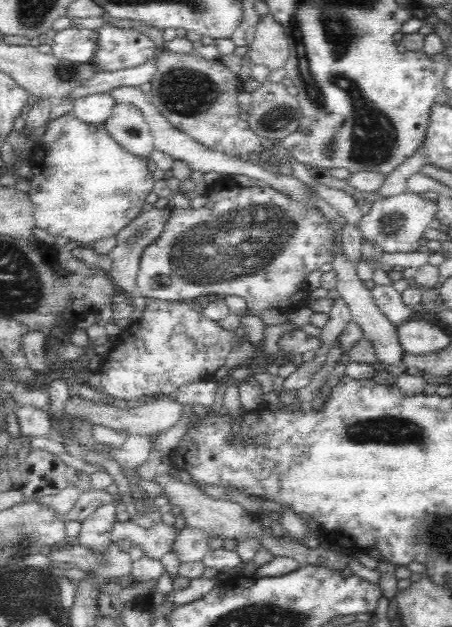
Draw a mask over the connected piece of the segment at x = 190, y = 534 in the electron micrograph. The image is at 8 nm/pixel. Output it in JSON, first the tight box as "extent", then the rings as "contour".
{"extent":[171,527,215,564],"contour":[[[185,527],[180,530],[178,536],[171,546],[171,551],[176,552],[181,564],[182,562],[195,562],[202,560],[205,553],[212,547],[215,542],[209,538],[209,535],[203,529]]]}

